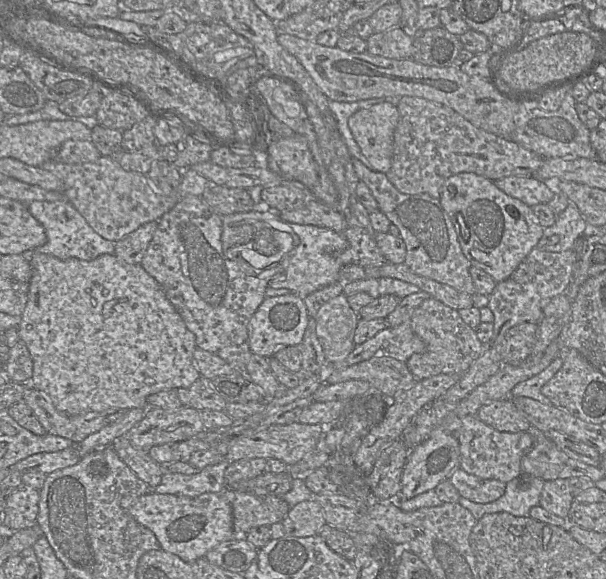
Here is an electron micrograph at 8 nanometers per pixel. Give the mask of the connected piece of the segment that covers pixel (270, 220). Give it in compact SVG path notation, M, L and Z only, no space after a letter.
M189 195L182 198L158 220L157 228L140 265L160 285L169 302L183 319L187 329L194 334L196 347L217 355L245 373L245 366L252 354L248 342L249 321L265 298L269 280L281 270L279 261L289 249L293 248L289 234L294 231L290 223L288 224L274 214L267 213L266 210L260 209L255 212L254 209L233 214L234 220L240 221L234 221L229 225L243 222L254 228L256 223L254 221L271 225L273 238L276 241L277 236L281 249L278 247L272 255L263 255L255 250L255 241L252 239L246 244L232 246L226 258L221 244L222 216L207 205L201 196Z

